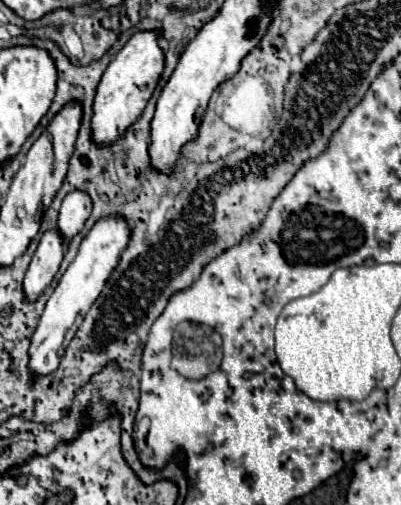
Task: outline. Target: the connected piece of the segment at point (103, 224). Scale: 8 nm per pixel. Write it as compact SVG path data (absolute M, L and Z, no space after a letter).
M118 217L100 219L90 229L90 233L84 237L76 259L72 261L68 271L58 281L52 297L46 303L46 309L44 309L42 317L40 317L40 323L38 323L38 327L32 335L30 349L28 349L28 355L30 355L28 371L32 375L44 377L44 375L50 375L58 369L60 359L64 357L64 351L66 351L68 343L76 335L76 331L78 331L80 323L84 321L92 303L98 299L106 279L110 277L110 273L118 265L118 253L128 245L128 237L130 237L128 223L124 223Z

